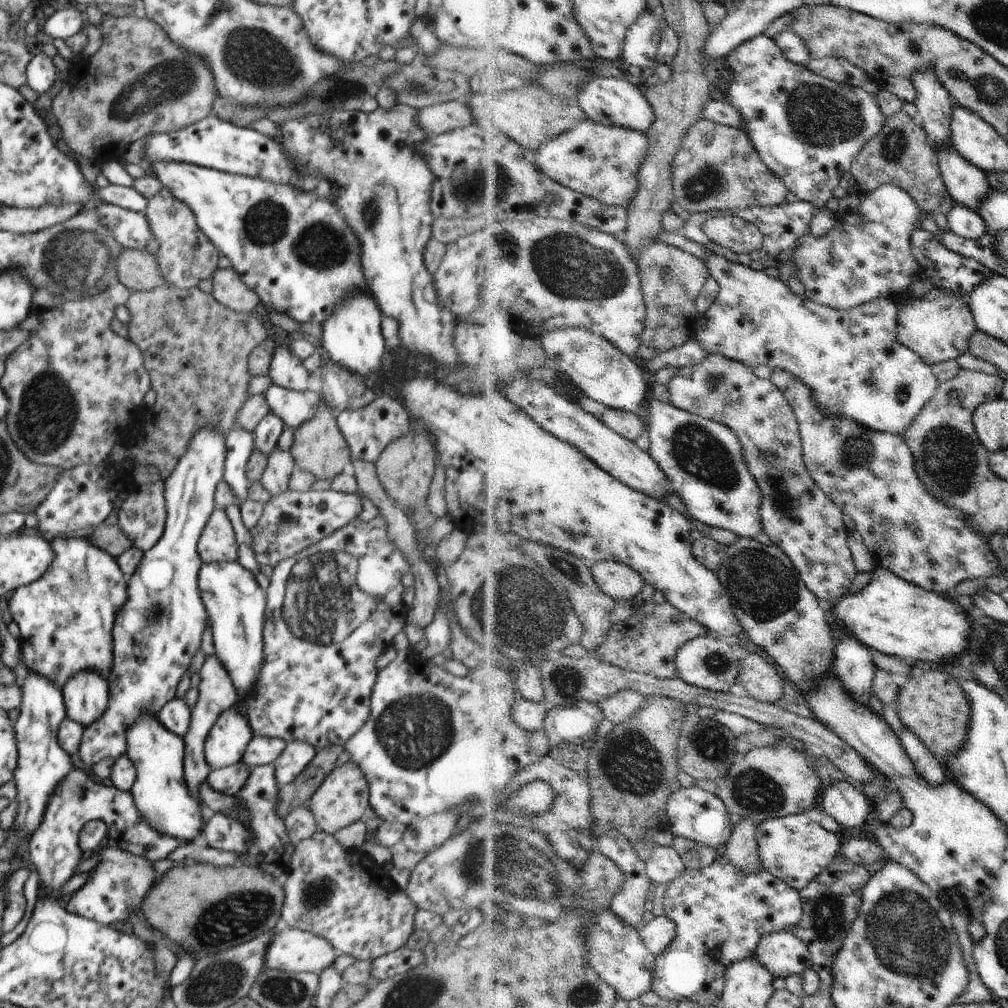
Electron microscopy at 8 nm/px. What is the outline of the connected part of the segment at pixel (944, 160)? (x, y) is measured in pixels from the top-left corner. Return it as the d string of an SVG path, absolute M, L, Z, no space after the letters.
M953 146L934 149L939 158L939 166L942 168L947 195L955 203L964 204L978 212L977 209L992 192L985 172L960 156Z

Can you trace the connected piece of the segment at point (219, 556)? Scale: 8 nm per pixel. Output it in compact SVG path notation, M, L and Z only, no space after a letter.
M224 509L212 512L197 545L198 555L204 563L237 561L239 549L233 525Z

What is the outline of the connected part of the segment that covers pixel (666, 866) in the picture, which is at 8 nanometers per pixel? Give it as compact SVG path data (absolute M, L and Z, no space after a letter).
M657 845L650 860L647 860L647 871L655 885L671 885L686 870L687 864L674 846Z

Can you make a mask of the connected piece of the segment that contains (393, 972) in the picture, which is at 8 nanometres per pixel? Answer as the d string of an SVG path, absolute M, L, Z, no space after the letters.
M407 947L400 948L391 954L380 956L371 962L371 976L384 981L397 975L407 974L410 970L427 962L427 957L420 951L412 951Z

